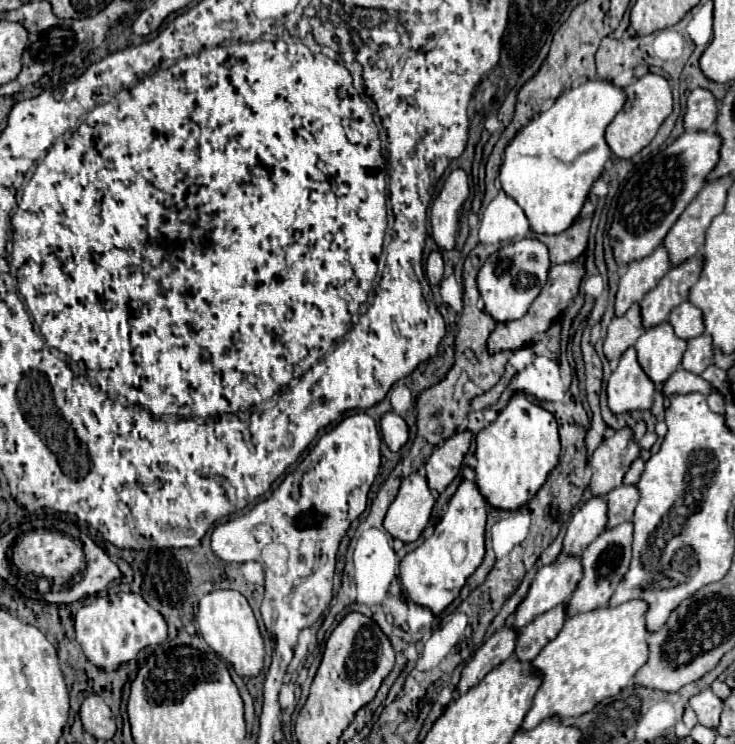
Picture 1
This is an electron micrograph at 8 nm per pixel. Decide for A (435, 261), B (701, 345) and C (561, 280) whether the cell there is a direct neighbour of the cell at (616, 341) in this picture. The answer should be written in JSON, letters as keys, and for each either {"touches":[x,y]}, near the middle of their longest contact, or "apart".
{"A":"apart","B":"apart","C":"apart"}

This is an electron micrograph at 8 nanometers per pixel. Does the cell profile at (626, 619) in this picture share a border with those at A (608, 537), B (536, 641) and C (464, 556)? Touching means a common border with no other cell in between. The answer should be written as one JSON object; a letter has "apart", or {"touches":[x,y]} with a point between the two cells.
{"A":{"touches":[587,611]},"B":{"touches":[550,640]},"C":"apart"}

